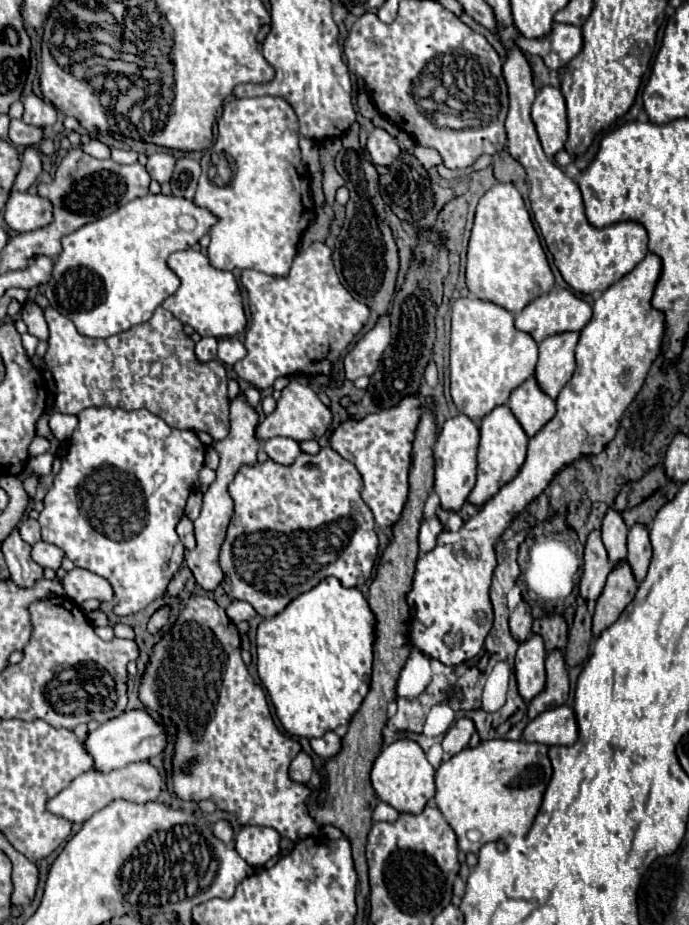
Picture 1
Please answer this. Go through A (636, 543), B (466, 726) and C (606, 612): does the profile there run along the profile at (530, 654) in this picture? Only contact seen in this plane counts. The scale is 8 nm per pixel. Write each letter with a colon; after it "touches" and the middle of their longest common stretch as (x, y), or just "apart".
A: apart
B: apart
C: apart

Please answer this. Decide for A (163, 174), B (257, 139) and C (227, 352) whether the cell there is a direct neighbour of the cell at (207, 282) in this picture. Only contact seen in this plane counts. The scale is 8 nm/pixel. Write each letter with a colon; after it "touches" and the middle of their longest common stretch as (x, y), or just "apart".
A: apart
B: touches (213, 265)
C: touches (228, 337)

